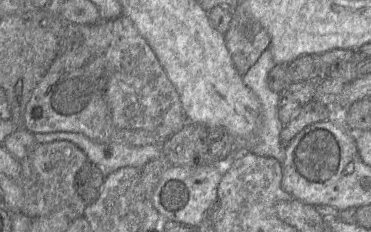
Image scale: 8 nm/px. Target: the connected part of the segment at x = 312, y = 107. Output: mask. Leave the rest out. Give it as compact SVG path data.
M311 100L301 106L296 115L283 127L280 139L287 145L305 127L330 119L334 116L332 107Z

